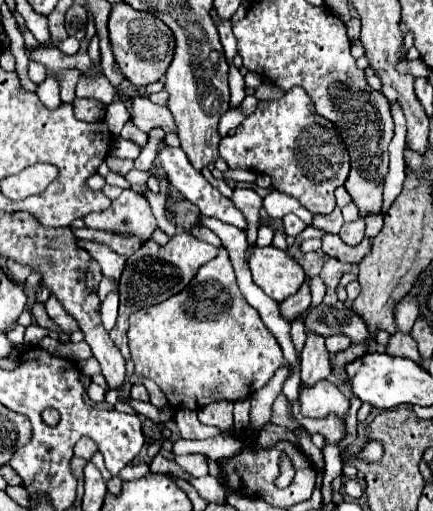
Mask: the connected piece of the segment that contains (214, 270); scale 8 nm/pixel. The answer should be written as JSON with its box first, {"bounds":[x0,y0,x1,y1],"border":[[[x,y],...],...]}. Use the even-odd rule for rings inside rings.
{"bounds":[128,248,286,410],"border":[[[224,248],[214,260],[198,270],[198,274],[182,292],[170,296],[156,306],[142,308],[130,314],[128,340],[136,376],[156,382],[174,410],[200,410],[214,400],[236,402],[260,390],[274,376],[274,372],[286,364],[278,342],[262,324],[258,310],[246,304],[242,292],[238,292],[234,268]]]}

